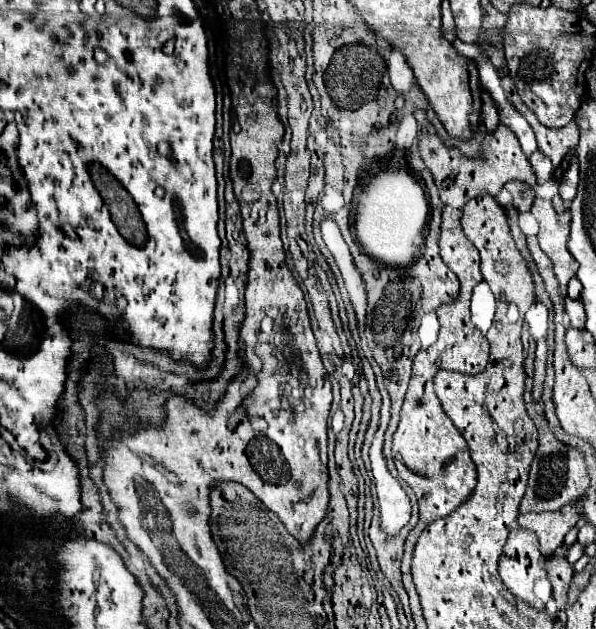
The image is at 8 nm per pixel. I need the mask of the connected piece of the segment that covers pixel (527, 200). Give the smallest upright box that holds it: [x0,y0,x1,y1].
[504,180,534,212]

